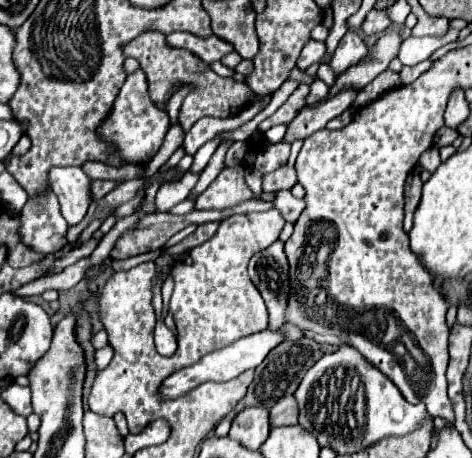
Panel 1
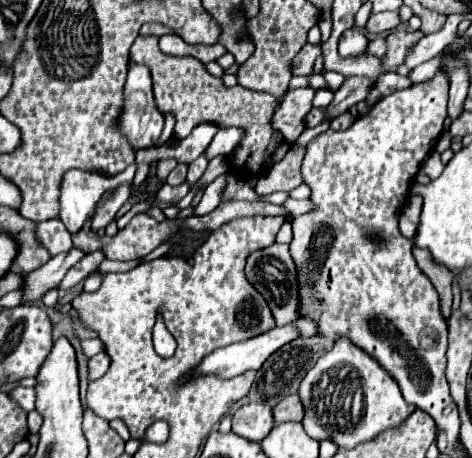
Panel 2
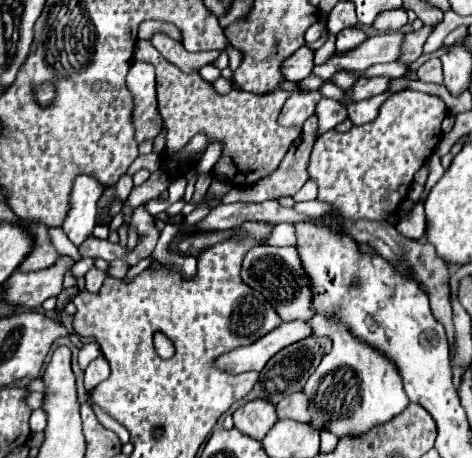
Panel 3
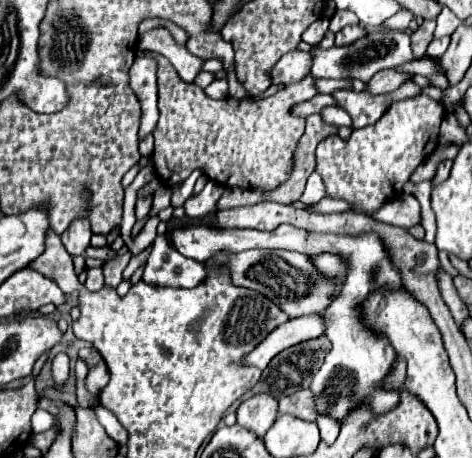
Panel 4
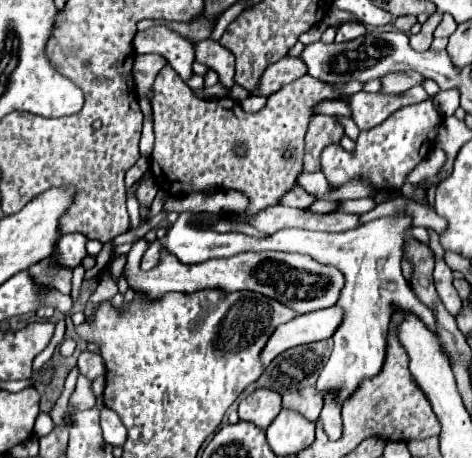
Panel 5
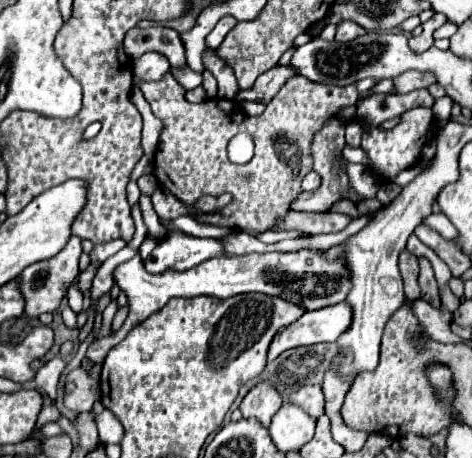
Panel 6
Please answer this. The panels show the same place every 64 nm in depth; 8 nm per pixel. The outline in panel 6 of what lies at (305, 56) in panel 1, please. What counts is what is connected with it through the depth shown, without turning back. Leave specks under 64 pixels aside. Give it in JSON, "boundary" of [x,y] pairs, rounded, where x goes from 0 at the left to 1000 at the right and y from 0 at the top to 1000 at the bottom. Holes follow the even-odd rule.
{"boundary":[[[585,144],[585,148],[568,153],[568,157],[559,157],[555,166],[547,166],[538,192],[508,197],[504,201],[504,223],[555,223],[555,227],[568,227],[614,166],[627,166],[619,144]]]}

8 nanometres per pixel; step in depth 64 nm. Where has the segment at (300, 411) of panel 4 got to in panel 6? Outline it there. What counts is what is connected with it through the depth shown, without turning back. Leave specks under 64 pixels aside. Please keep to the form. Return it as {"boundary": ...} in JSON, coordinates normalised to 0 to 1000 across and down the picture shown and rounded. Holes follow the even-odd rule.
{"boundary":[[[678,838],[631,847],[623,860],[614,860],[614,873],[636,882],[661,913],[674,913],[686,904],[686,860]]]}

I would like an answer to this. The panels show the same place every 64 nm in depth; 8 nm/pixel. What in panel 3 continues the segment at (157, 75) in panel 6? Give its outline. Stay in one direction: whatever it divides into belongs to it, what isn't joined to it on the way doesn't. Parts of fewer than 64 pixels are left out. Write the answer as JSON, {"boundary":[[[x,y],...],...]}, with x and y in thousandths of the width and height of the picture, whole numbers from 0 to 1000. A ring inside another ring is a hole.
{"boundary":[[[284,135],[271,157],[271,197],[284,205],[284,275],[288,310],[326,306],[339,293],[343,258],[331,227],[331,170],[326,144],[314,135]]]}

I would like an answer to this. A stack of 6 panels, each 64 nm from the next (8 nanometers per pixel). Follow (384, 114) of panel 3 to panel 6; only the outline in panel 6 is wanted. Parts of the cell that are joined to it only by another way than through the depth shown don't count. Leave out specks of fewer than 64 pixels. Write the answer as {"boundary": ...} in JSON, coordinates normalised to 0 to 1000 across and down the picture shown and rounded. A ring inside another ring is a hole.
{"boundary":[[[873,236],[852,249],[852,262],[831,284],[805,284],[788,279],[767,293],[767,323],[784,341],[788,376],[814,393],[826,393],[831,384],[847,380],[852,371],[877,362],[886,354],[886,341],[894,341],[898,314],[915,301],[915,240],[911,236]]]}

